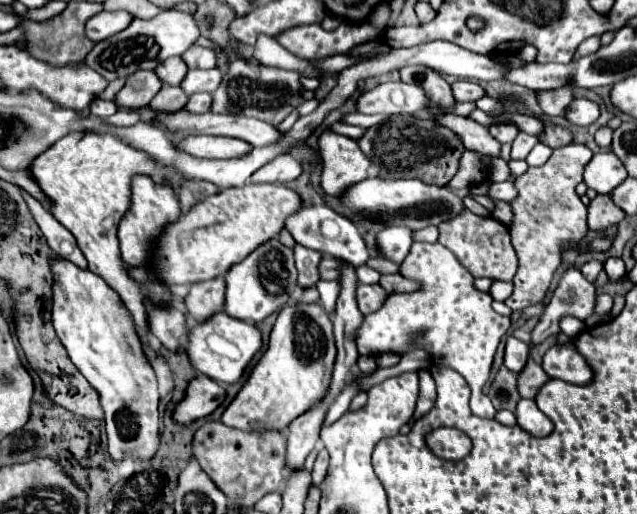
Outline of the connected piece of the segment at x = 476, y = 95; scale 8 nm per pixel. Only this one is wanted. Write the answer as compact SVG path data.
M457 81L457 83L451 85L451 89L453 89L455 101L459 101L459 103L463 103L463 101L473 101L475 103L477 99L481 99L485 95L485 91L473 81Z

